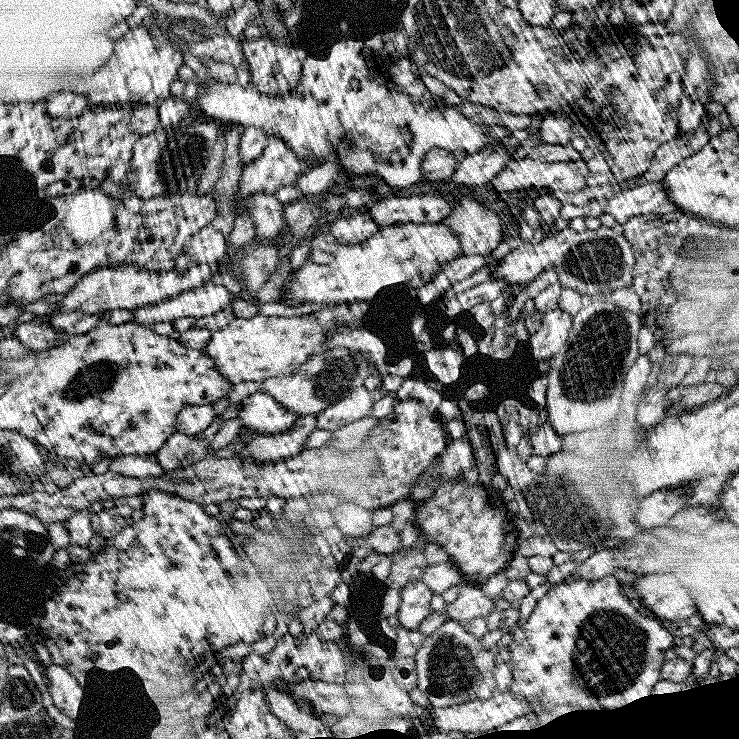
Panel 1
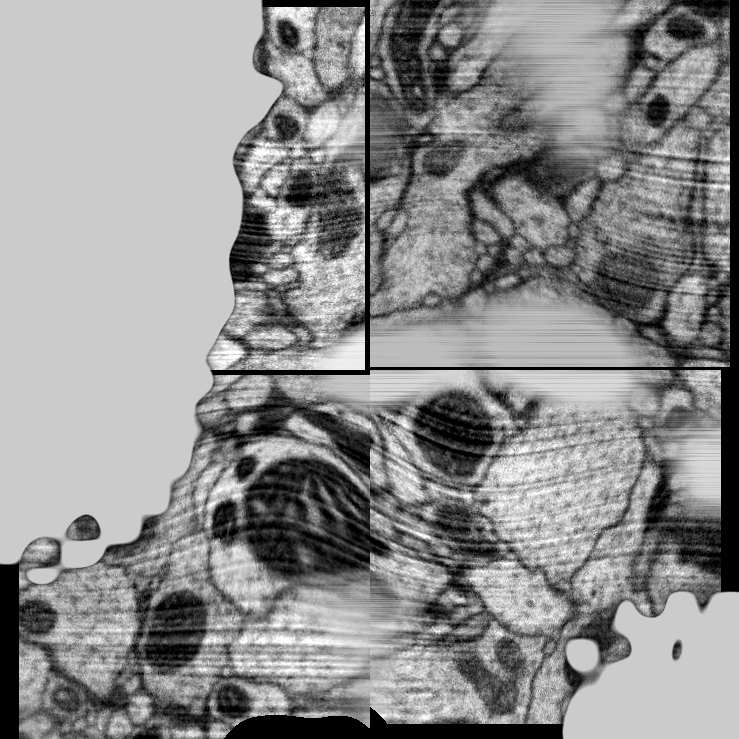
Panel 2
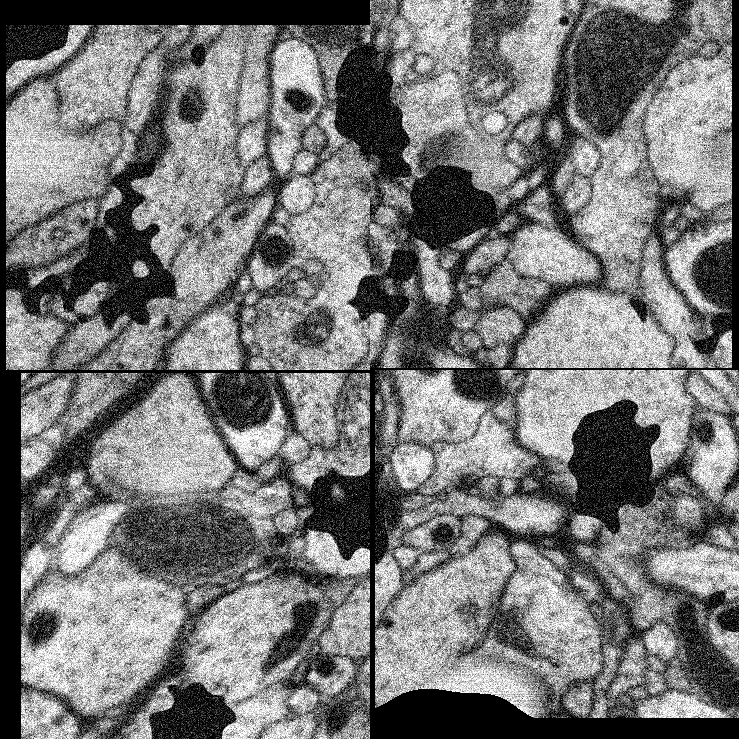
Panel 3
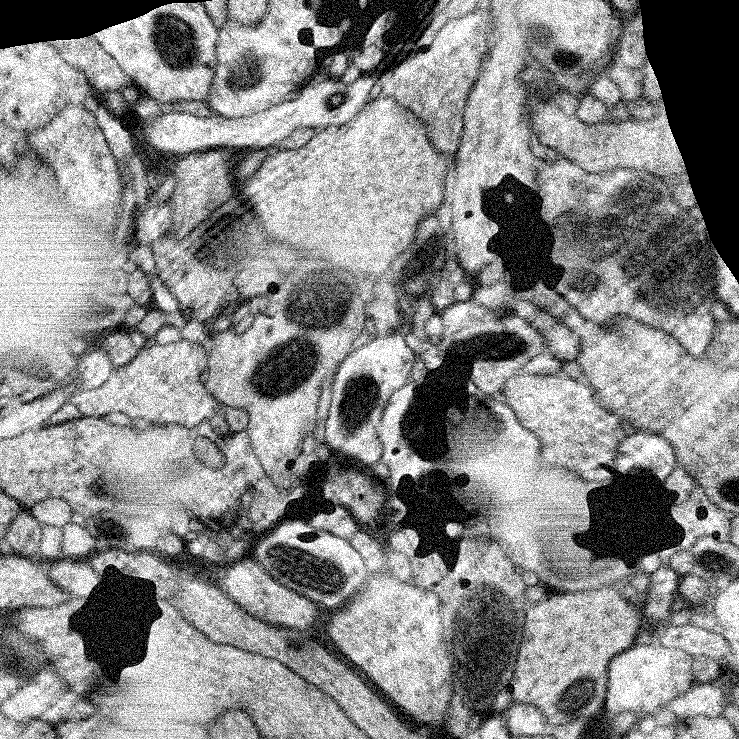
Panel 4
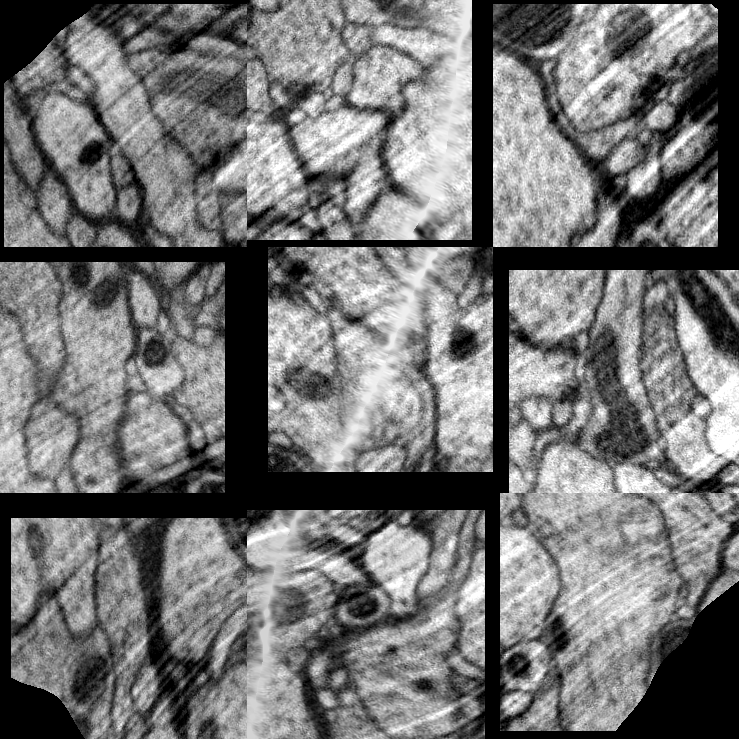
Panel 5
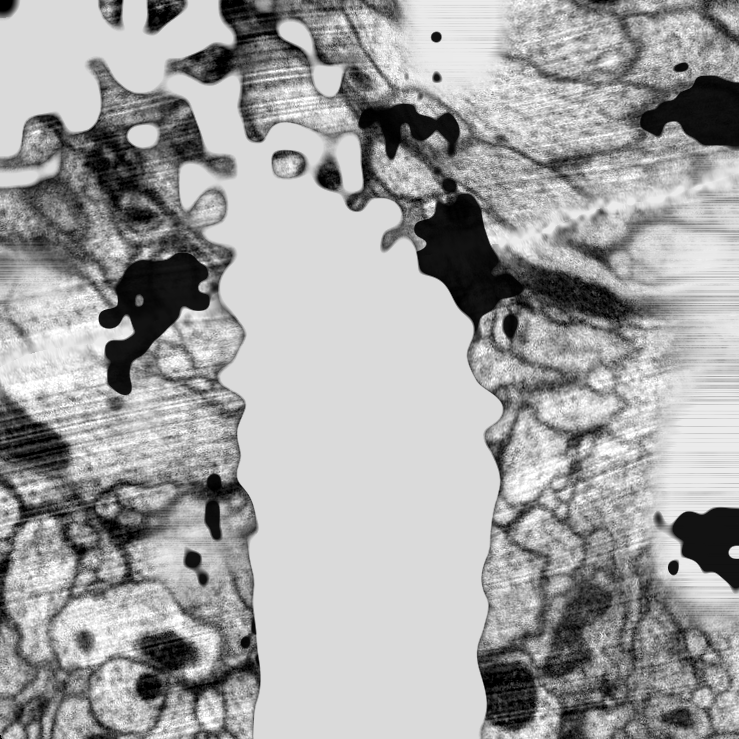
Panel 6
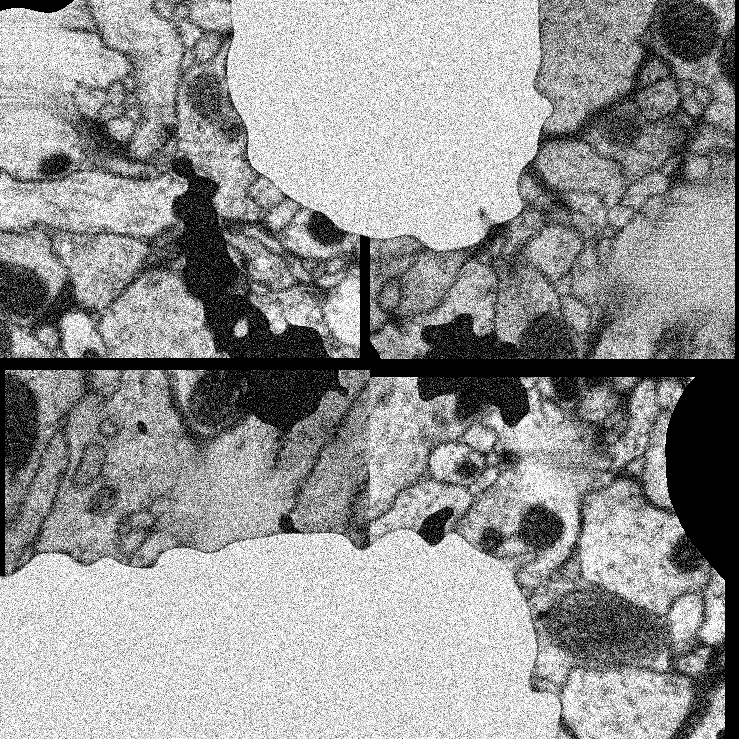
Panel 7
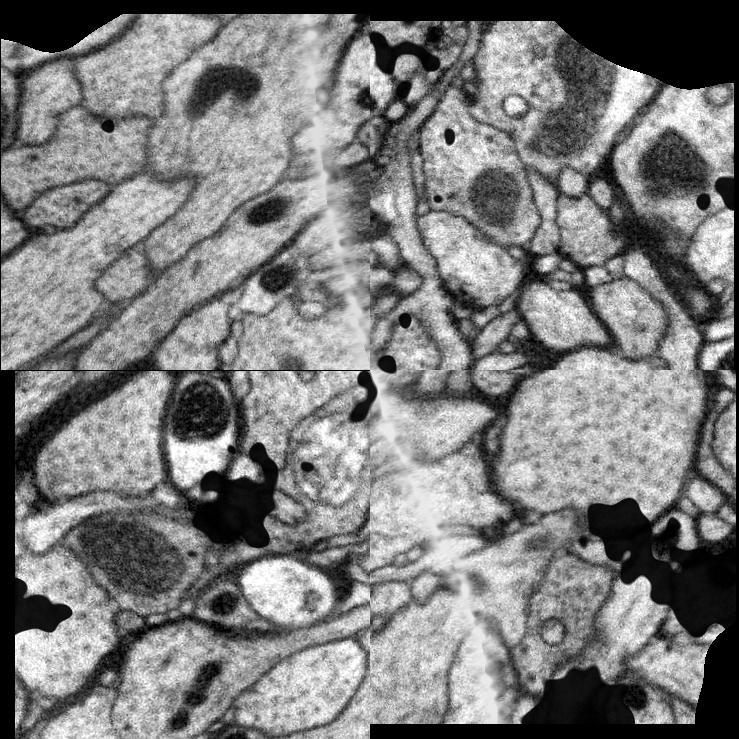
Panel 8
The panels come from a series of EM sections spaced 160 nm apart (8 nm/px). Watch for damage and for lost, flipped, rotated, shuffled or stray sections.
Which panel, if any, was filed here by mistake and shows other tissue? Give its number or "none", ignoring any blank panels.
1

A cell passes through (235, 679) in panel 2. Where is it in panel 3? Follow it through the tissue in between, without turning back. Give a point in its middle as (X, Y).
(329, 675)

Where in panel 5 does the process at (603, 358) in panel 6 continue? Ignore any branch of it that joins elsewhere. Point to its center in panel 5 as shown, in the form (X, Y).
(240, 222)

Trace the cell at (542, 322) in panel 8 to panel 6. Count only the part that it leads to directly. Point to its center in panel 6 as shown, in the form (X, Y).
(529, 460)

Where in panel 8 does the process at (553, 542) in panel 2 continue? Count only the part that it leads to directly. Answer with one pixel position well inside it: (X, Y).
(606, 433)

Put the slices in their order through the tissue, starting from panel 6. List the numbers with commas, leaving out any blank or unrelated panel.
6, 5, 8, 3, 7, 4, 2

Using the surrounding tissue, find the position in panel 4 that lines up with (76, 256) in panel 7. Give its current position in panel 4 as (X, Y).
(440, 55)

